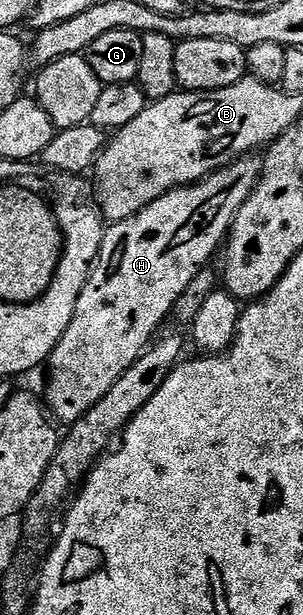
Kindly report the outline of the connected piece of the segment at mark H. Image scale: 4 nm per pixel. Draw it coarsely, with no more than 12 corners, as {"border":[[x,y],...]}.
{"border":[[245,156],[105,233],[46,363],[84,418],[221,249]]}

